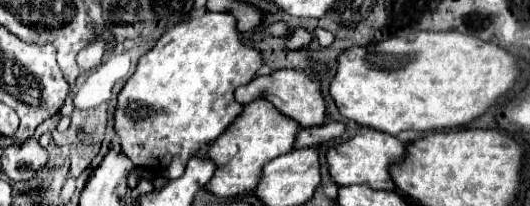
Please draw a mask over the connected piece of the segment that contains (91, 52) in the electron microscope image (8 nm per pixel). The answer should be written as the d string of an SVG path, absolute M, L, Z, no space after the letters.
M97 35L95 43L89 45L87 49L83 49L79 55L77 55L77 65L81 67L81 71L89 71L89 69L95 69L101 65L103 61L103 37Z

